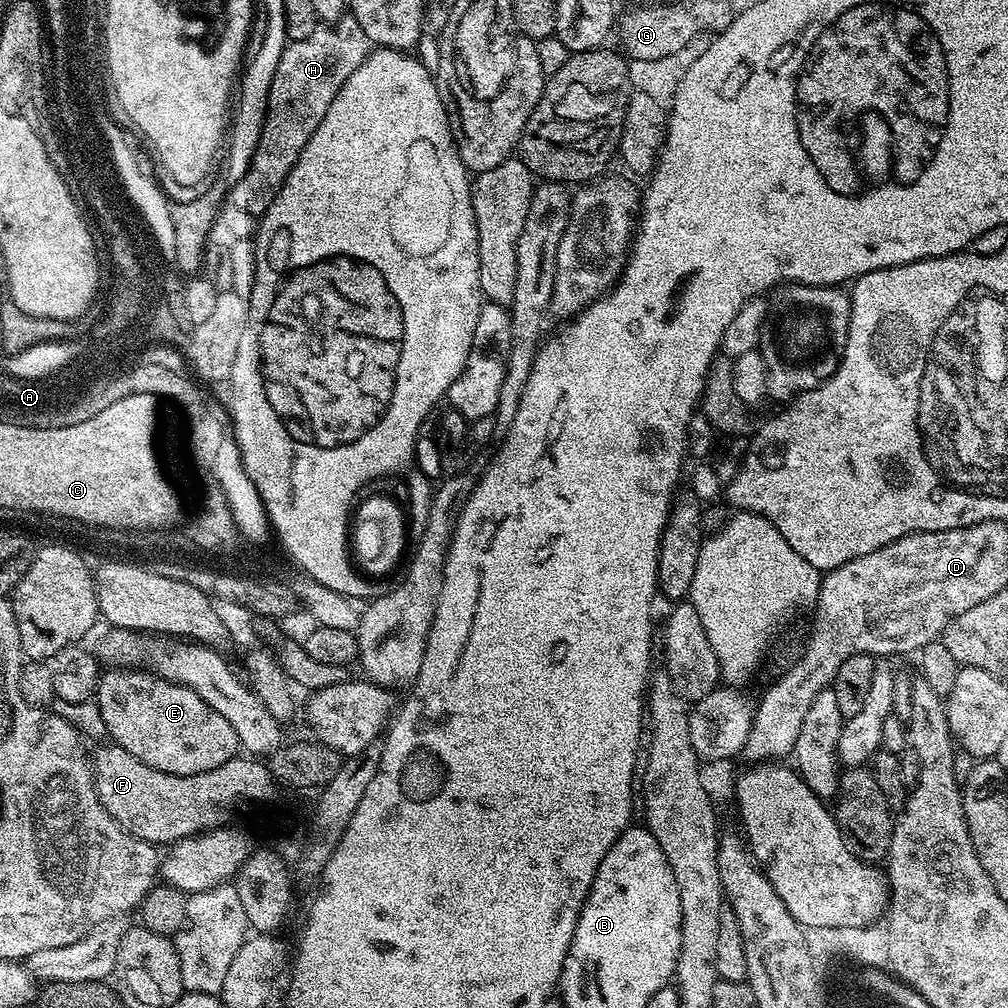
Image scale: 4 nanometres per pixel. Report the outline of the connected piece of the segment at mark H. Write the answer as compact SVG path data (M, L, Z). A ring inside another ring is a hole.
M351 14L341 16L331 26L316 28L310 38L285 43L282 58L278 58L278 70L274 70L274 78L270 82L261 137L248 168L231 188L231 207L235 211L254 214L257 218L263 216L284 185L294 162L298 162L298 154L302 154L314 130L318 130L318 122L326 118L330 102L334 102L346 78L354 74L354 70L368 57L369 51L370 41Z

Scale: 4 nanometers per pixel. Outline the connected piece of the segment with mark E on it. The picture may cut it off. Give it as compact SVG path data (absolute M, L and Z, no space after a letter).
M108 670L101 675L94 697L94 704L100 707L100 720L109 732L111 743L122 746L138 762L146 762L154 770L162 770L162 774L175 776L193 776L214 770L237 755L238 745L234 726L218 714L194 690L183 688L180 684L171 684L169 680L159 680L148 672L139 670Z

